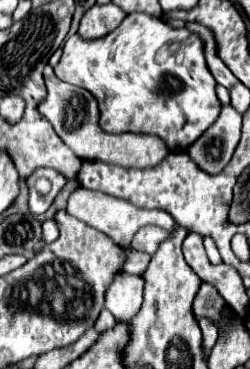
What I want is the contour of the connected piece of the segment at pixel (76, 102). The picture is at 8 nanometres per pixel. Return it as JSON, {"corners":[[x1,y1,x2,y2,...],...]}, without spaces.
{"corners":[[47,65,45,71,45,85,47,85,47,97,39,105,39,113,43,113,49,123,53,125,55,133,63,139,63,143,81,159,85,161,105,161,111,165,121,165,121,167,149,167,155,163,161,163,163,157,169,153,169,149,163,145,159,137,151,135,133,135,133,133,123,133,123,135,111,135,105,133,99,127,99,109,97,101,91,93,85,89,79,89,75,85,69,85,65,81,59,81,53,73,53,67]]}

